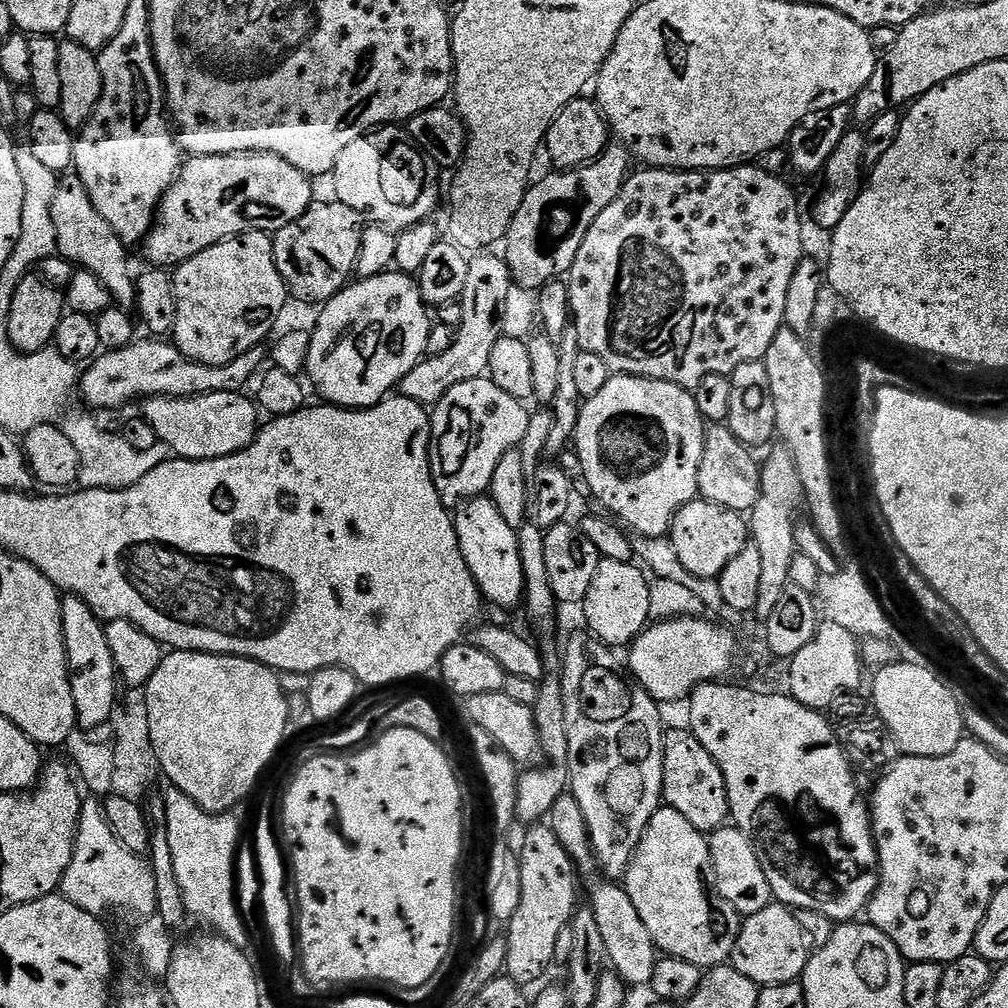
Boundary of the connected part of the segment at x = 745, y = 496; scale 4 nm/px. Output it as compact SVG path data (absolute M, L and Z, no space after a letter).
M712 426L707 429L704 437L704 457L700 467L700 477L698 486L700 487L699 495L710 502L718 502L718 506L726 506L730 510L741 514L751 513L752 508L758 502L760 493L760 470L761 465L756 464L752 457L753 449L747 444L743 444L733 432L726 426Z

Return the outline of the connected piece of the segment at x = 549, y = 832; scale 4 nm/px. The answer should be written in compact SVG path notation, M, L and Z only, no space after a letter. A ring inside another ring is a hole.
M536 822L524 836L524 845L519 845L520 869L522 870L522 902L518 902L518 910L514 910L514 918L507 921L508 963L506 972L511 979L521 986L529 986L548 967L554 964L554 946L558 943L558 934L569 927L578 907L576 901L576 868L572 855L558 842L558 834L554 834L551 823Z

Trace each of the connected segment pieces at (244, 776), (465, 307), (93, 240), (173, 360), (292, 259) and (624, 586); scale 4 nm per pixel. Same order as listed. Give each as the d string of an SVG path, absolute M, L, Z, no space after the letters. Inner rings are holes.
M172 650L165 655L158 670L150 678L150 682L143 689L142 697L146 704L146 710L149 711L150 722L150 742L153 746L153 753L156 755L156 763L159 771L164 771L164 776L168 779L167 783L171 787L182 790L198 806L202 806L207 812L232 812L236 807L251 794L256 788L256 776L265 775L266 762L268 756L272 757L272 748L277 747L279 732L286 730L290 726L288 713L288 696L284 688L280 685L281 677L273 669L265 664L259 664L257 660L248 660L244 656L217 656L210 652L182 652Z
M476 254L468 261L470 274L466 274L466 290L460 297L462 306L462 322L456 332L456 341L446 350L446 354L428 356L406 374L406 378L398 385L399 395L410 398L425 406L434 406L458 382L470 382L481 379L490 366L490 354L498 338L504 335L503 314L506 309L506 298L514 281L512 271L508 269L508 261L503 255Z
M75 174L59 177L52 213L57 253L66 257L74 266L99 278L119 307L131 309L136 302L136 276L128 265L129 249L120 241L118 234L114 234L110 222L98 214L86 186L82 184L82 178Z
M137 338L124 348L101 351L83 369L78 392L89 409L123 409L131 400L139 401L150 396L201 396L215 392L238 392L247 389L248 383L253 383L254 377L261 371L260 363L266 360L265 349L259 347L251 348L246 354L234 358L232 364L206 366L186 358L186 354L182 354L182 350L178 350L175 343L167 339L147 339Z
M329 198L325 204L313 202L302 218L275 233L272 241L274 258L278 274L282 274L289 293L295 299L297 296L300 300L309 300L315 306L323 305L338 295L353 279L364 229L358 213L339 200Z
M601 559L594 582L590 582L590 594L586 594L582 605L587 631L609 646L631 645L652 620L650 588L650 580L643 567Z

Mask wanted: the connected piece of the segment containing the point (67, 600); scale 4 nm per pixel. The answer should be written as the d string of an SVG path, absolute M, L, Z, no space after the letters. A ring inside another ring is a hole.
M65 595L60 601L62 626L64 627L64 649L68 659L68 681L74 694L76 722L81 729L94 730L109 723L118 703L116 684L118 673L114 654L110 654L110 642L106 642L105 625L101 617L80 596Z

